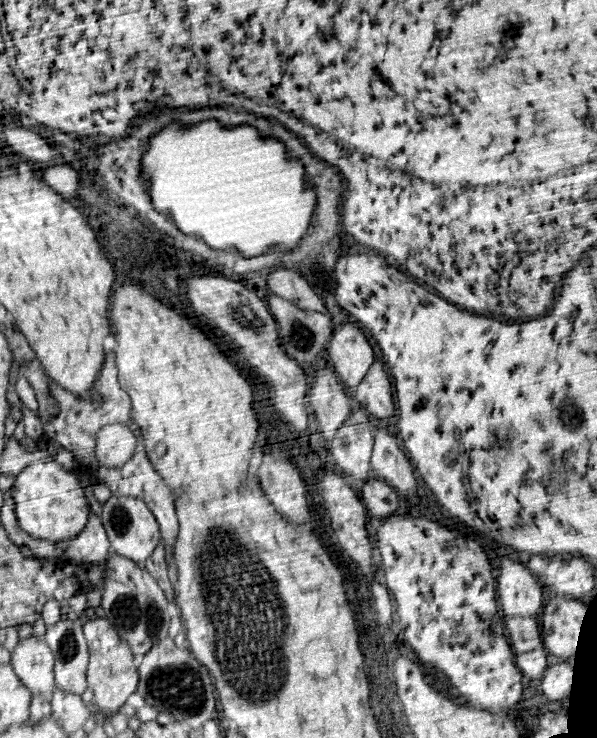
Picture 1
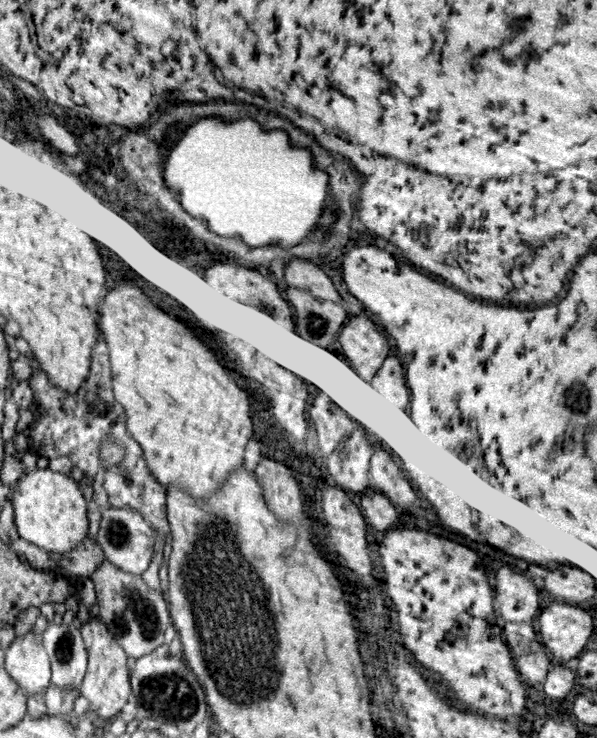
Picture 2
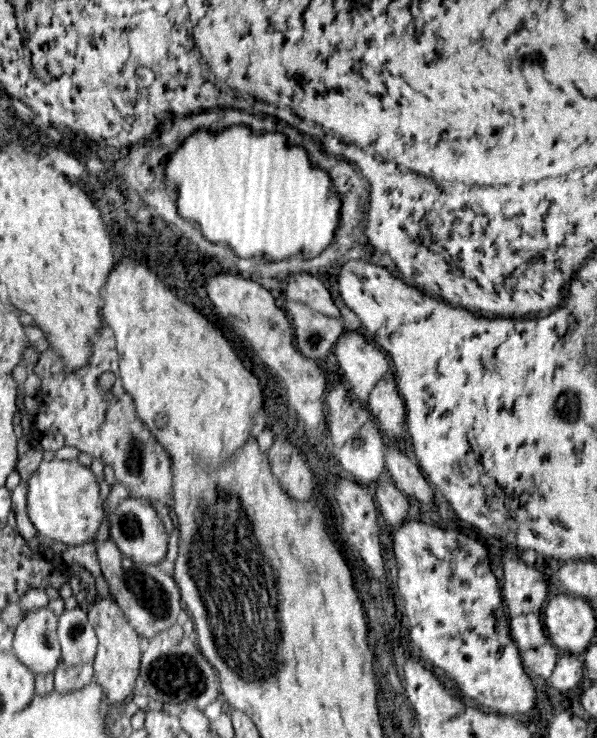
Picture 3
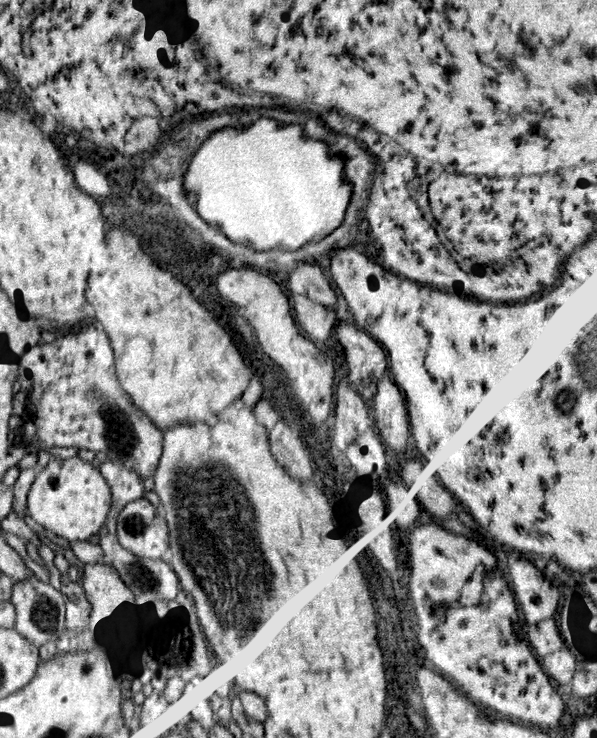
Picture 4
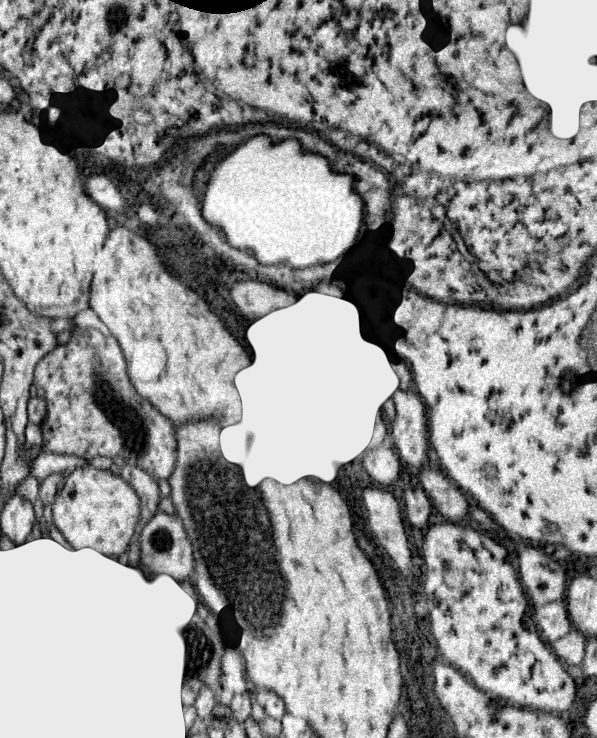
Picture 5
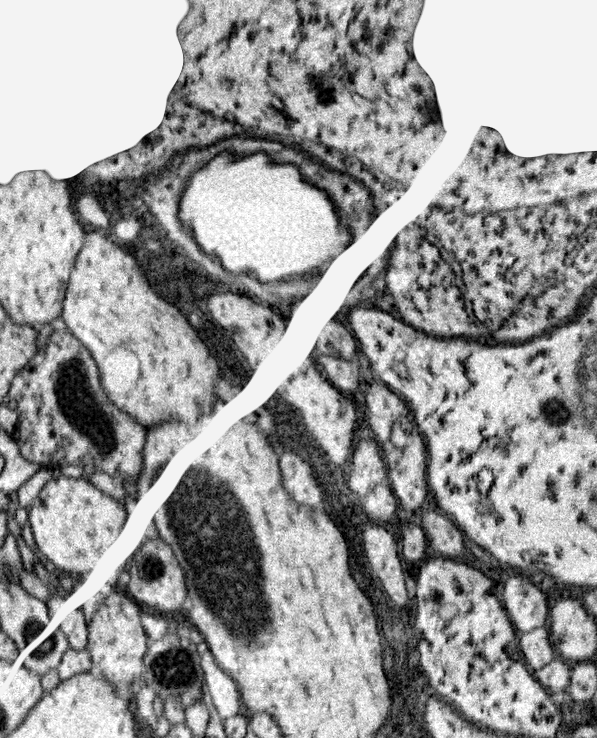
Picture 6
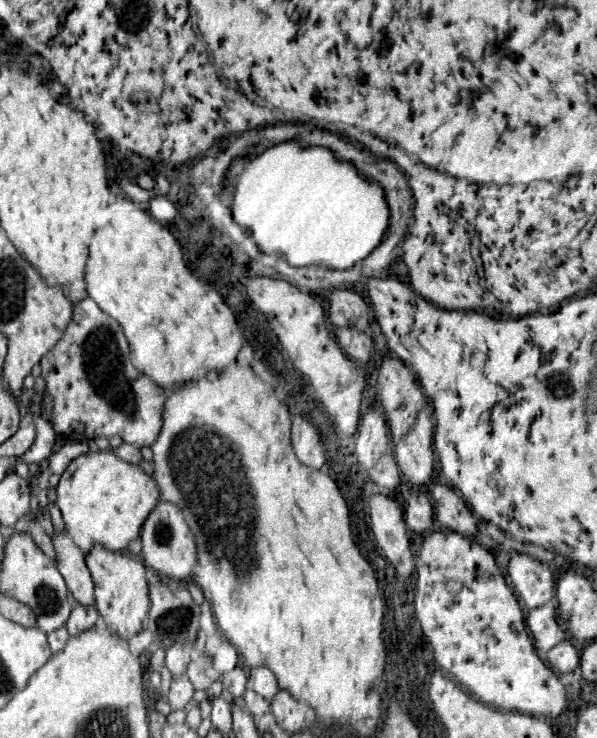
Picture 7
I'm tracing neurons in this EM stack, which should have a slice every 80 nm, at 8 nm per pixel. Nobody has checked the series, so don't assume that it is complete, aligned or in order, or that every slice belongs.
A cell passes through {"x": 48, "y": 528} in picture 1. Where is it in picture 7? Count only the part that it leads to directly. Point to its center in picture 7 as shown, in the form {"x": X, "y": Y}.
{"x": 105, "y": 501}

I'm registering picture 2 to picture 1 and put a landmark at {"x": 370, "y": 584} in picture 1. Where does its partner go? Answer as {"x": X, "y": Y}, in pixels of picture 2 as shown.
{"x": 365, "y": 592}

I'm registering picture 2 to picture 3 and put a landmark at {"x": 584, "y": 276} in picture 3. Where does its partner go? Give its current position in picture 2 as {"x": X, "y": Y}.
{"x": 591, "y": 265}

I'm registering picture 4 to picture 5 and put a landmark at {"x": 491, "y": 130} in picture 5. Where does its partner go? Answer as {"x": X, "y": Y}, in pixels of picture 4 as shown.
{"x": 485, "y": 129}

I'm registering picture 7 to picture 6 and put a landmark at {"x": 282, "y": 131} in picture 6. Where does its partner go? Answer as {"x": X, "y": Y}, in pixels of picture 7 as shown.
{"x": 318, "y": 115}

